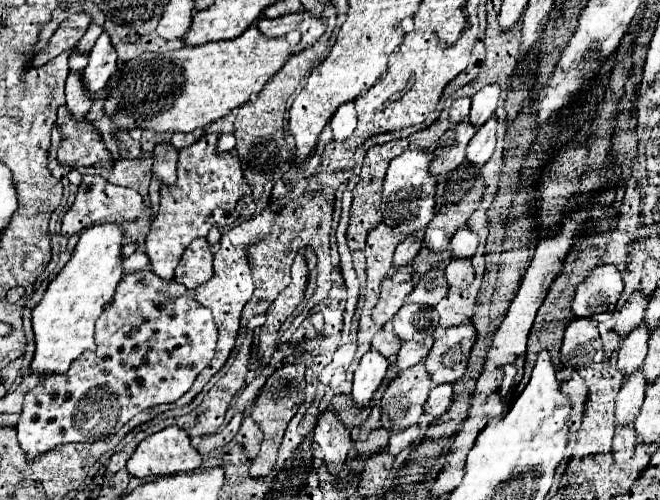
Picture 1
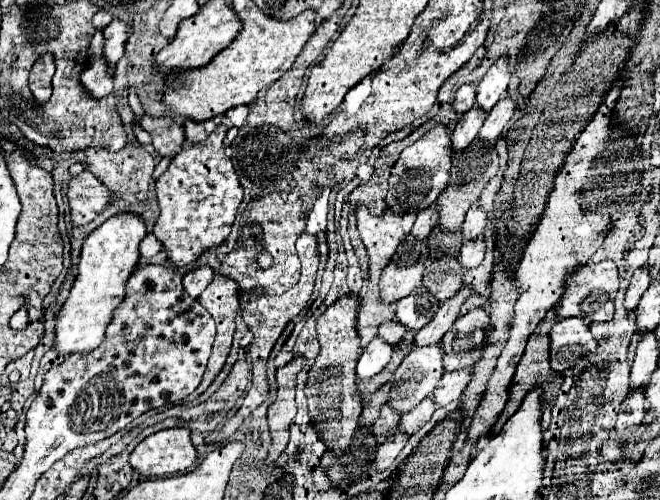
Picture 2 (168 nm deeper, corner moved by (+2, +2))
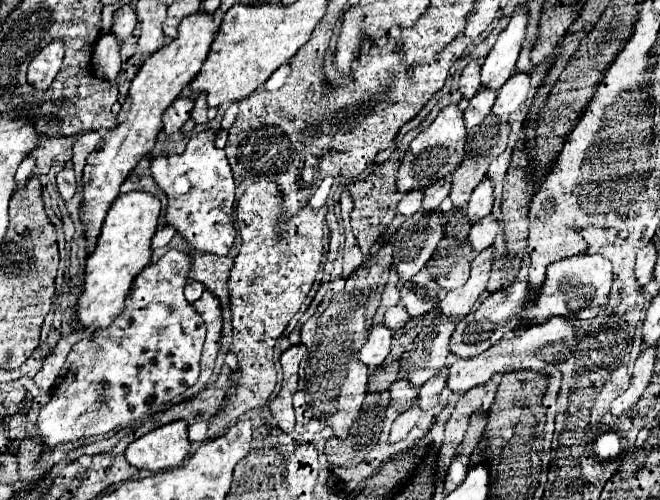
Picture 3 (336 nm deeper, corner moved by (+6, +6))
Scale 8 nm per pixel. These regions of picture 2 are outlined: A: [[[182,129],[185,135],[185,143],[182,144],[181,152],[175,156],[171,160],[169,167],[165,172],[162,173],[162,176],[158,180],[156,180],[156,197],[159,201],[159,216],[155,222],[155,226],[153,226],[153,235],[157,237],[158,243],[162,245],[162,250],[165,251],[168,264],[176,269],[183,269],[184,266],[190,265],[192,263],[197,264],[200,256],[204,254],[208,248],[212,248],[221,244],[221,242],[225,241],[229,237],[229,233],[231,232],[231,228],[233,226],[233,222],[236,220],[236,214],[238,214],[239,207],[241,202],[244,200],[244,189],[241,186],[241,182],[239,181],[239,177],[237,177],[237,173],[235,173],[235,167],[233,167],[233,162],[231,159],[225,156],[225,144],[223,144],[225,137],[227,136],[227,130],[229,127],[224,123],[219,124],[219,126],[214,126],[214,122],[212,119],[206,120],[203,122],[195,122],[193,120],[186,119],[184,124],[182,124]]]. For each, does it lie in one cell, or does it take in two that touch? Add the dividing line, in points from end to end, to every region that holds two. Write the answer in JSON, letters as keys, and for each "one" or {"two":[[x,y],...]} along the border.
{"A":{"two":[[214,126],[210,133],[201,141],[185,141]]}}

